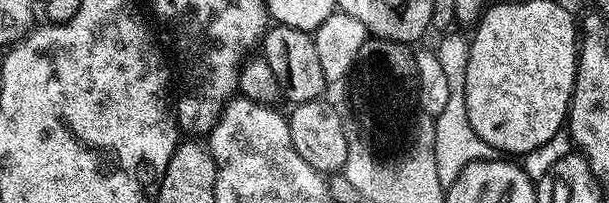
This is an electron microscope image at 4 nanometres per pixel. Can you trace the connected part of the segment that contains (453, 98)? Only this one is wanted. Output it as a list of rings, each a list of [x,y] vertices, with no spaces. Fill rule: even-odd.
[[[452,30],[444,33],[435,51],[439,63],[446,75],[449,87],[449,101],[446,107],[434,117],[435,144],[436,144],[436,171],[441,183],[451,184],[459,178],[459,173],[469,163],[477,162],[479,159],[493,159],[498,157],[499,152],[491,148],[471,128],[467,118],[466,104],[466,72],[467,56],[469,55],[469,41],[466,35],[459,33],[459,30]]]

